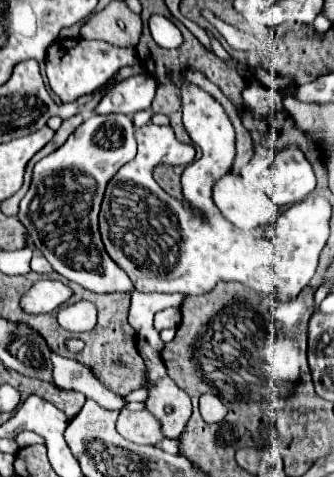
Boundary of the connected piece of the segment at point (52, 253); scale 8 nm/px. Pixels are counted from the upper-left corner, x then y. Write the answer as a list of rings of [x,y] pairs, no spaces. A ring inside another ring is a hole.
[[[93,113],[89,119],[85,119],[71,135],[69,139],[51,155],[43,157],[35,169],[33,169],[33,179],[31,179],[31,187],[27,191],[27,195],[21,201],[21,209],[19,209],[19,221],[27,227],[27,233],[31,237],[31,241],[35,243],[35,247],[45,255],[45,259],[49,261],[49,265],[53,267],[53,271],[57,271],[59,275],[63,275],[65,279],[93,291],[93,293],[113,293],[113,291],[129,291],[131,293],[131,305],[129,310],[128,322],[137,335],[141,337],[155,337],[155,329],[153,329],[153,315],[165,307],[179,307],[187,295],[181,293],[173,293],[173,295],[163,295],[163,293],[151,293],[151,295],[143,295],[137,293],[131,279],[127,277],[127,273],[107,255],[101,235],[99,235],[99,225],[97,225],[97,215],[99,215],[99,207],[101,207],[101,199],[105,193],[105,187],[109,183],[109,179],[125,165],[129,163],[135,153],[137,153],[137,143],[135,143],[135,127],[129,115],[97,115]],[[75,173],[85,173],[91,175],[95,179],[95,187],[93,189],[77,189],[75,191]]]

